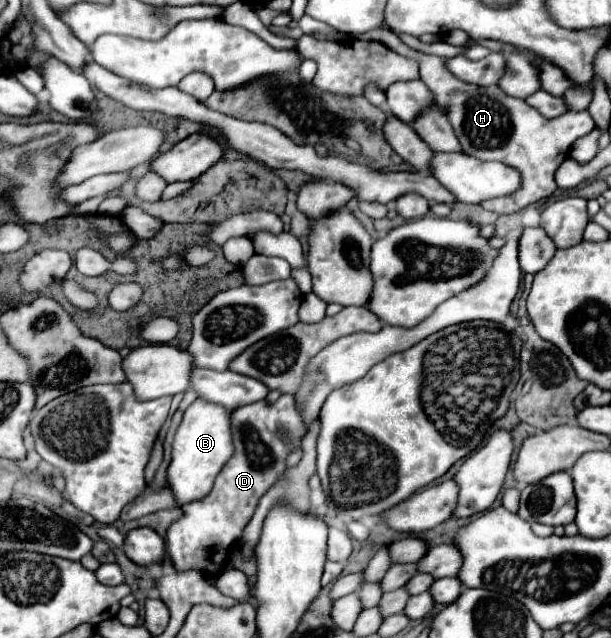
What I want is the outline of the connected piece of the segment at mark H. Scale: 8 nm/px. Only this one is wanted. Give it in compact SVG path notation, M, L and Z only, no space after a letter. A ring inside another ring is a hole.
M387 27L367 31L363 35L357 35L357 39L379 41L403 57L417 59L421 63L421 81L431 89L435 103L445 109L445 115L447 115L449 123L453 125L453 131L461 143L463 153L467 153L475 159L481 159L481 161L499 161L499 163L511 165L523 175L523 187L519 187L519 191L515 191L515 195L507 195L503 199L489 199L487 203L481 203L481 207L485 207L489 211L515 213L531 203L537 203L537 201L553 195L553 191L555 191L553 175L555 175L557 167L565 161L571 145L579 137L593 131L593 119L591 119L589 111L579 111L579 113L571 111L561 117L547 119L533 107L527 107L527 103L523 99L505 95L497 85L479 87L479 85L469 85L469 83L457 79L455 75L451 75L445 69L445 59L409 49Z

